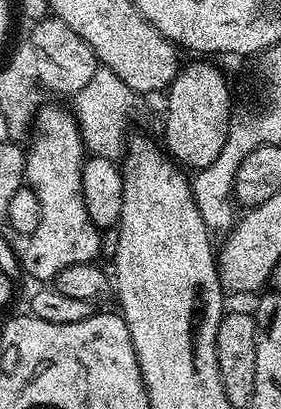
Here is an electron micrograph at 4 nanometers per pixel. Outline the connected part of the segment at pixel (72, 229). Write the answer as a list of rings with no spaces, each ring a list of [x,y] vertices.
[[[51,105],[48,109],[40,108],[34,114],[33,132],[30,134],[31,149],[26,150],[27,175],[26,184],[37,195],[41,203],[41,223],[37,231],[33,231],[26,238],[27,246],[23,249],[23,269],[32,277],[35,283],[54,282],[55,276],[65,267],[73,267],[73,263],[92,263],[99,253],[99,237],[101,230],[89,219],[89,211],[85,211],[85,199],[81,187],[81,171],[85,160],[85,148],[80,133],[79,125],[70,112],[67,113],[57,106]]]

